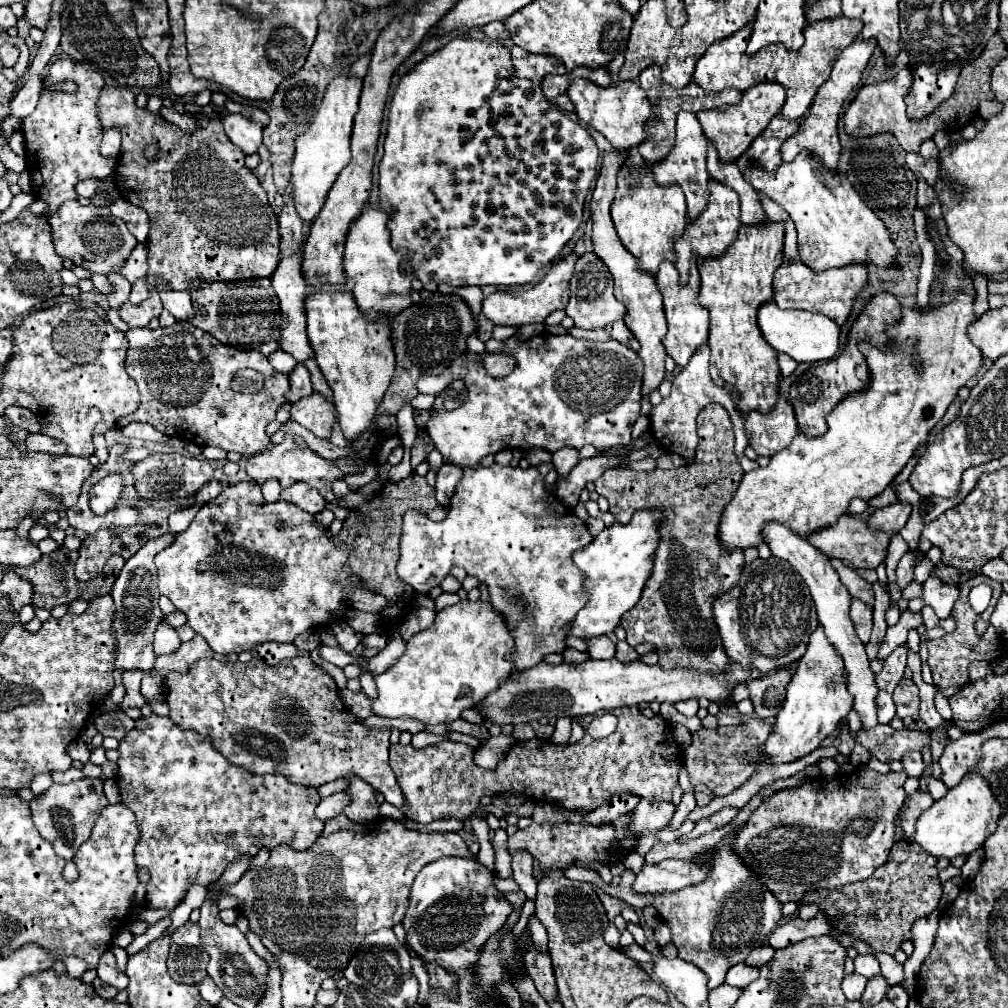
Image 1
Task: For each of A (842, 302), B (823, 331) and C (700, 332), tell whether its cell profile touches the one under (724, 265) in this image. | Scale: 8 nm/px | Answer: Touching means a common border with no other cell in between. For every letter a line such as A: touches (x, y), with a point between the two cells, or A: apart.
A: touches (772, 280)
B: touches (759, 327)
C: touches (701, 304)

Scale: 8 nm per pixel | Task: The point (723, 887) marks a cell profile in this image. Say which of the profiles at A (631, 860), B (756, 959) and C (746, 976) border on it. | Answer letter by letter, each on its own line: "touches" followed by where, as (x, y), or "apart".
A: touches (631, 870)
B: touches (752, 950)
C: touches (729, 969)

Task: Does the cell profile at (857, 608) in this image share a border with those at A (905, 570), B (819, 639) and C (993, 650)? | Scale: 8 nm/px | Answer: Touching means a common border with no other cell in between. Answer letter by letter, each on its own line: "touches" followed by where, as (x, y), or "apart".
A: apart
B: apart
C: apart

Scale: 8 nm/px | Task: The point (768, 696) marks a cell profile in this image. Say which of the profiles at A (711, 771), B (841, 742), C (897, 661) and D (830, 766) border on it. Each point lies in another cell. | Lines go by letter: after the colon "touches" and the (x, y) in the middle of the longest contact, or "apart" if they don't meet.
A: touches (762, 718)
B: apart
C: apart
D: apart

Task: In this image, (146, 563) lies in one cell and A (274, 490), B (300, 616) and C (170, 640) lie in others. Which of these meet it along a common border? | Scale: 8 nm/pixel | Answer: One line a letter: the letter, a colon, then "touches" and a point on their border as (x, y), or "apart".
A: apart
B: touches (156, 566)
C: touches (153, 639)

